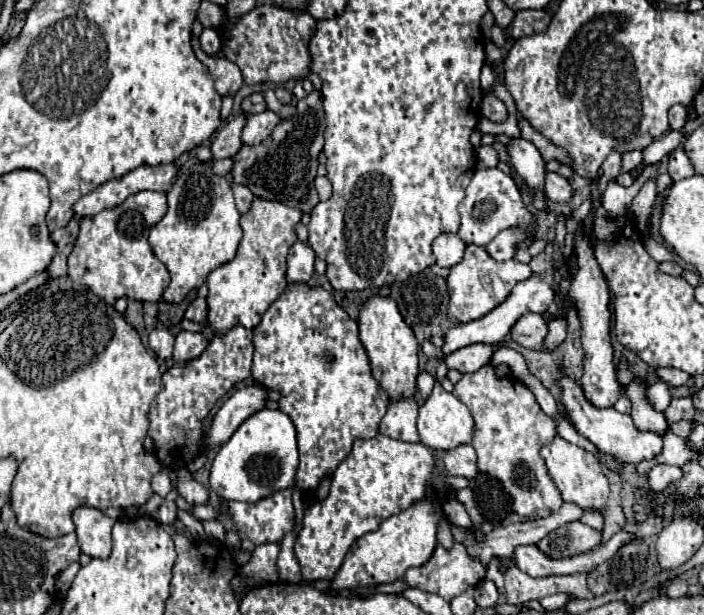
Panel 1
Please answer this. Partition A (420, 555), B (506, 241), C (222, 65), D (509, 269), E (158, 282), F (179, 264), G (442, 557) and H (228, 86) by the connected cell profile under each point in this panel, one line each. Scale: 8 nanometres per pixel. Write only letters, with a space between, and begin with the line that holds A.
A
B
C H
D
E
F
G

